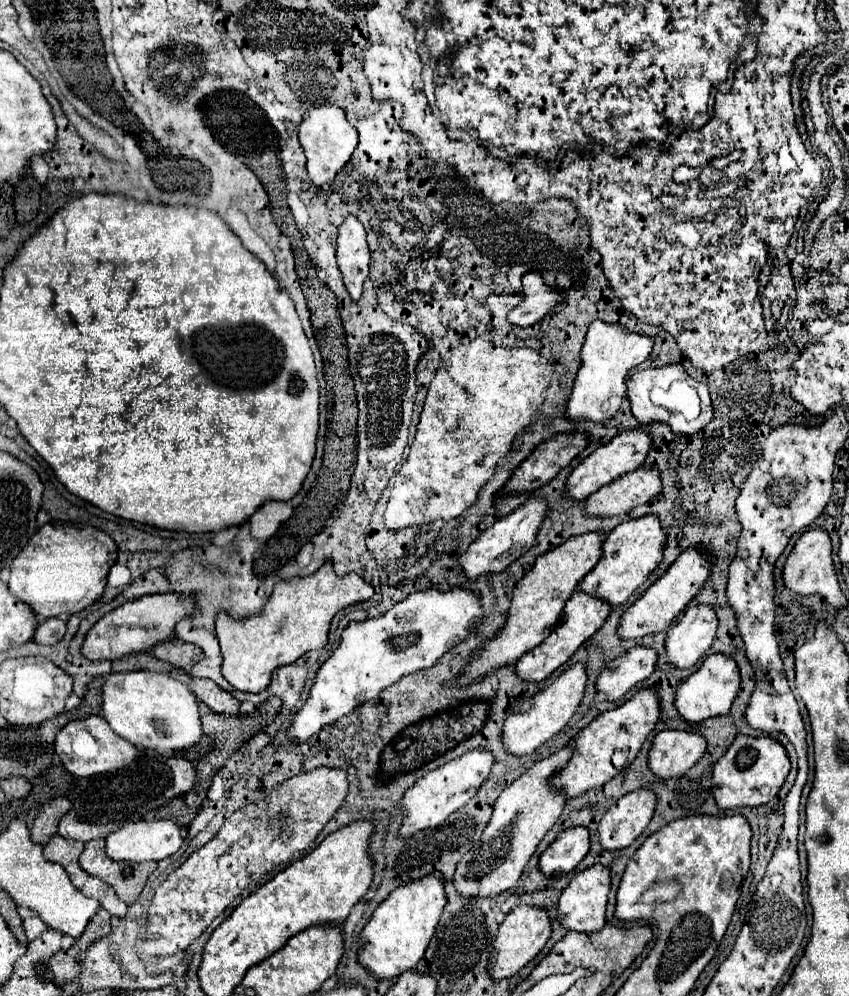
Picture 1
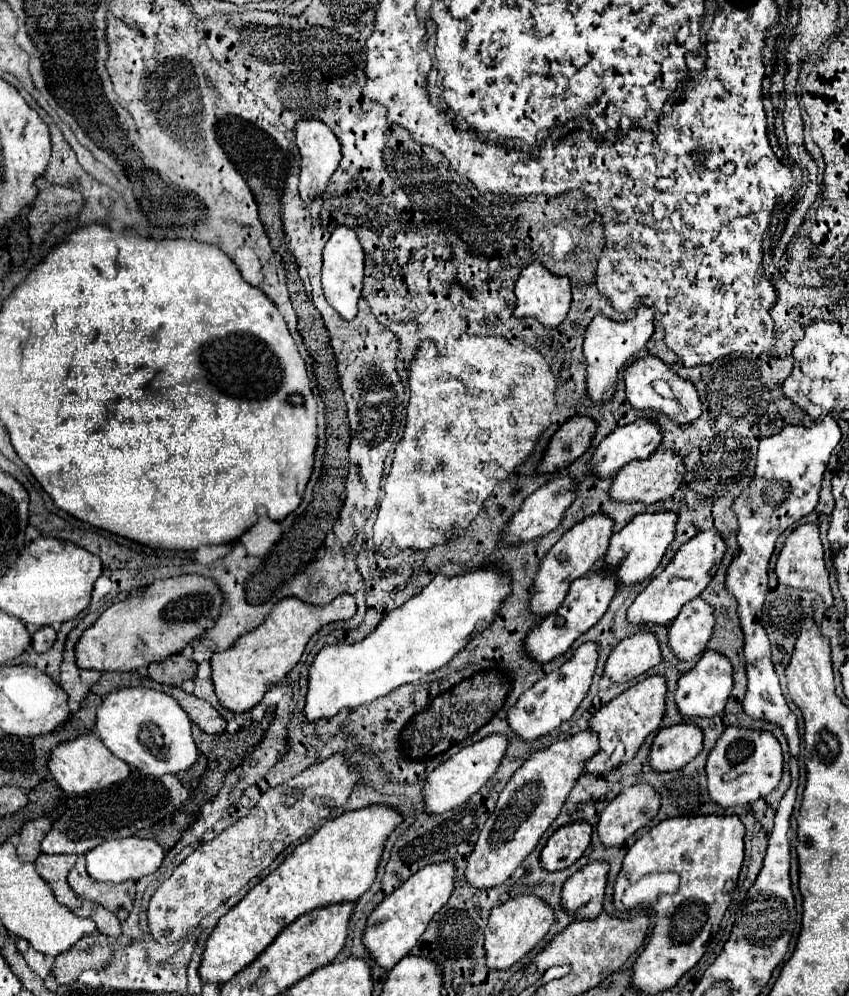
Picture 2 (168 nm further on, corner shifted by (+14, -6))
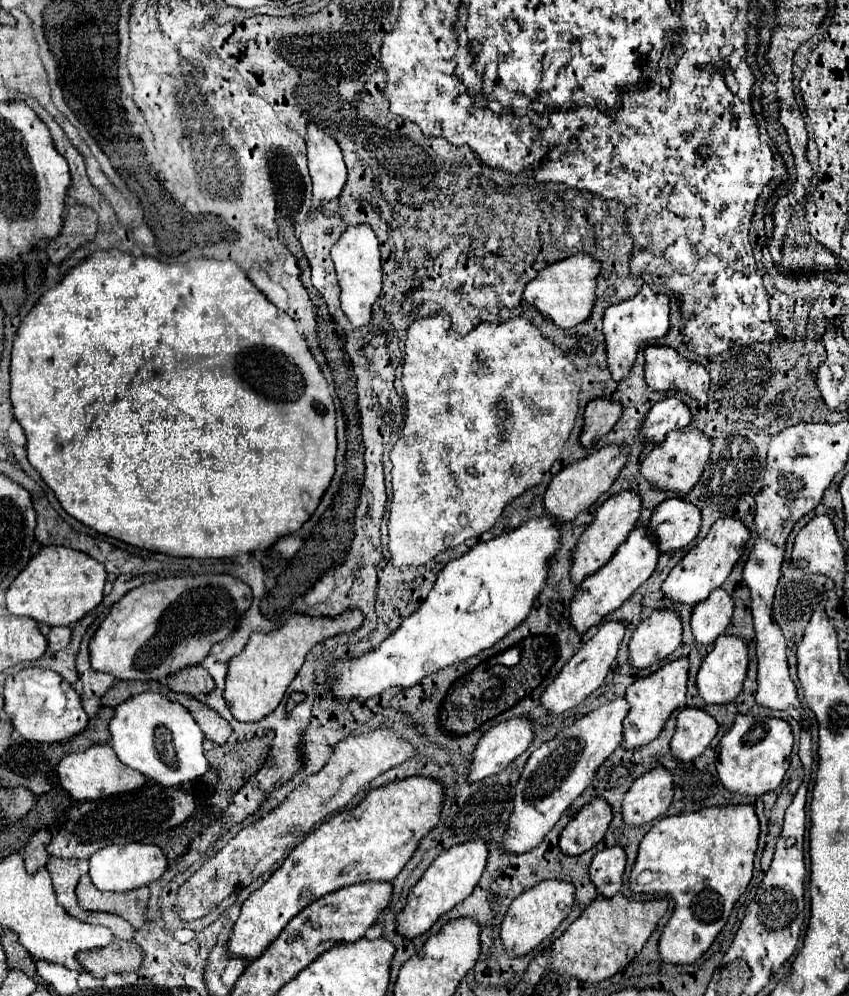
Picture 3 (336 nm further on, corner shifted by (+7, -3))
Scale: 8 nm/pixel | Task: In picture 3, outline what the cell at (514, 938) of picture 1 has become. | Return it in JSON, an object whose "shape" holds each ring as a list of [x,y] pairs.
{"shape":[[[542,881],[520,893],[508,907],[500,927],[500,939],[510,957],[522,957],[534,951],[568,917],[574,903],[574,887],[564,881]]]}

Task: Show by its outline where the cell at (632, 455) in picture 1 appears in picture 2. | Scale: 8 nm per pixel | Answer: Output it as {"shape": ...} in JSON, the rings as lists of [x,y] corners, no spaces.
{"shape":[[[637,418],[635,422],[613,430],[595,450],[591,468],[597,476],[609,478],[631,460],[645,460],[661,444],[663,434],[655,418]]]}

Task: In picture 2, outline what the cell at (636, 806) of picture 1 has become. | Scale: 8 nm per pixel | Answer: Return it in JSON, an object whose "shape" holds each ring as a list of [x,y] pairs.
{"shape":[[[649,784],[625,788],[601,814],[597,824],[605,846],[621,846],[639,828],[647,826],[659,812],[661,796]]]}

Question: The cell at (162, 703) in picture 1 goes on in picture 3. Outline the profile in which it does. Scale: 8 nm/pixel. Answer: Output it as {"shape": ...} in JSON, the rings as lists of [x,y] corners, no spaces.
{"shape":[[[146,691],[122,701],[114,709],[108,729],[112,735],[110,743],[118,759],[160,785],[180,785],[184,781],[202,777],[210,767],[202,751],[204,733],[196,725],[194,717],[188,713],[188,709],[176,701],[170,701],[162,693]]]}

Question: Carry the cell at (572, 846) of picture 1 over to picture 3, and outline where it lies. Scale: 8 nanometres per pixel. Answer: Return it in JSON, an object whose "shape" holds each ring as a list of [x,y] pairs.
{"shape":[[[602,799],[586,803],[578,815],[562,829],[558,847],[564,855],[582,855],[592,849],[606,833],[612,811]]]}

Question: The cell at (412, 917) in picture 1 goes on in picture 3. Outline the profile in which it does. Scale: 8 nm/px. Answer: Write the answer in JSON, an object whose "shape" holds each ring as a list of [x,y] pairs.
{"shape":[[[468,841],[462,845],[454,845],[452,849],[444,851],[438,855],[432,865],[424,871],[420,881],[410,889],[406,905],[402,911],[396,915],[396,931],[402,935],[406,941],[412,941],[414,937],[426,933],[440,915],[450,911],[454,905],[464,901],[472,889],[476,887],[482,871],[484,871],[484,861],[488,857],[488,849],[484,841]]]}

